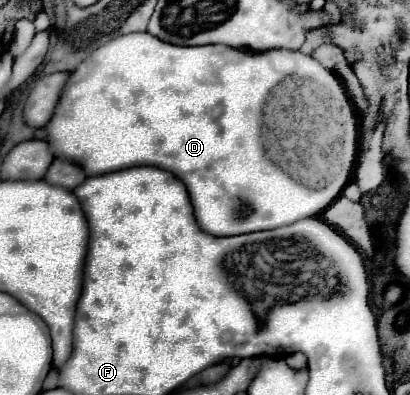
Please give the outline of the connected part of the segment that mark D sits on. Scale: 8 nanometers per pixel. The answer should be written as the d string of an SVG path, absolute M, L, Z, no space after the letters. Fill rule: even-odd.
M148 32L118 36L102 48L96 48L88 60L70 72L54 116L44 126L50 152L54 158L78 164L86 176L100 176L130 166L156 166L172 172L178 180L184 180L198 226L212 236L272 230L302 218L318 216L318 212L322 212L346 186L354 150L348 154L342 174L320 190L290 180L286 172L278 172L278 168L262 156L262 144L258 144L258 110L264 106L266 92L270 92L270 88L282 80L282 72L286 72L284 66L272 62L272 56L278 58L276 62L286 62L288 72L310 72L310 76L320 74L334 80L332 72L314 62L312 56L302 56L300 52L244 52L224 44L188 48L166 44Z

